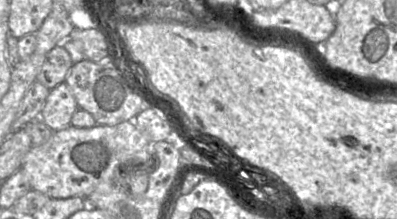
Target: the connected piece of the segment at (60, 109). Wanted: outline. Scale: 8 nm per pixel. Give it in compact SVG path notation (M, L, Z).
M66 83L50 90L39 119L51 130L58 131L71 125L71 118L78 109L75 97Z

